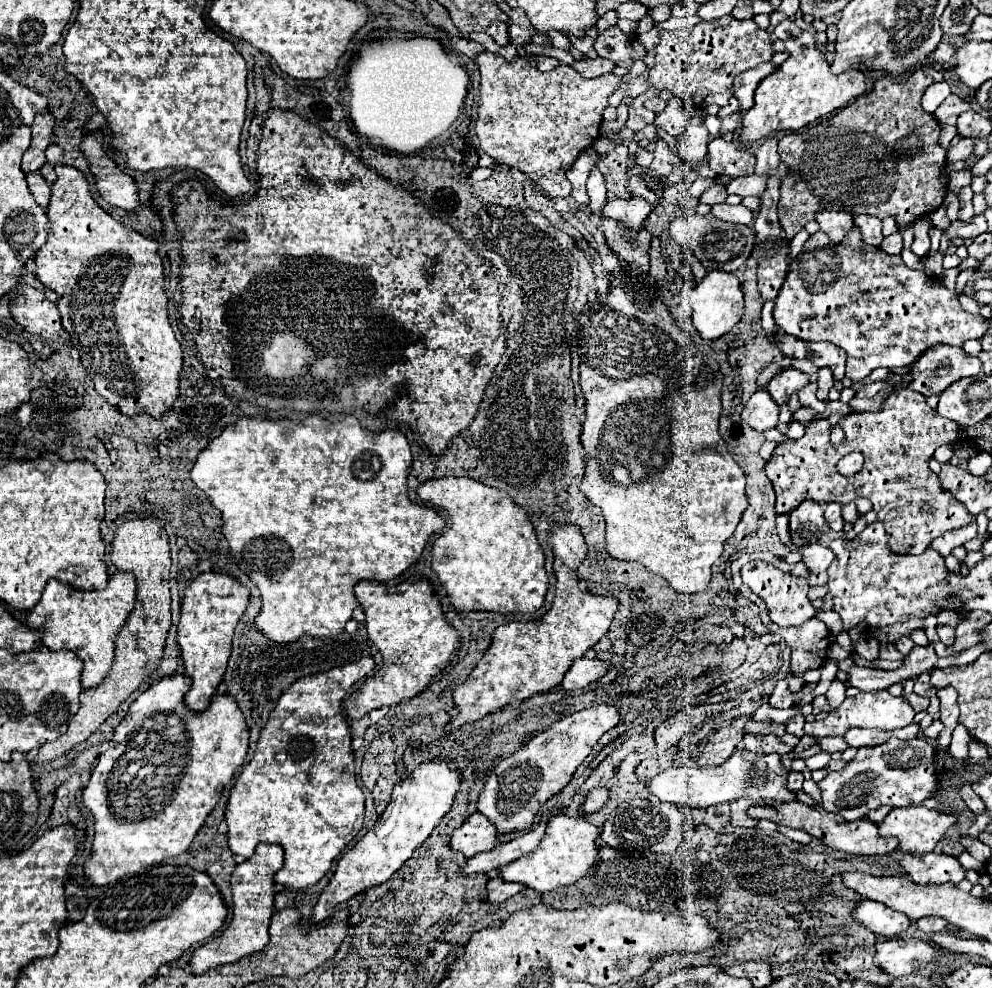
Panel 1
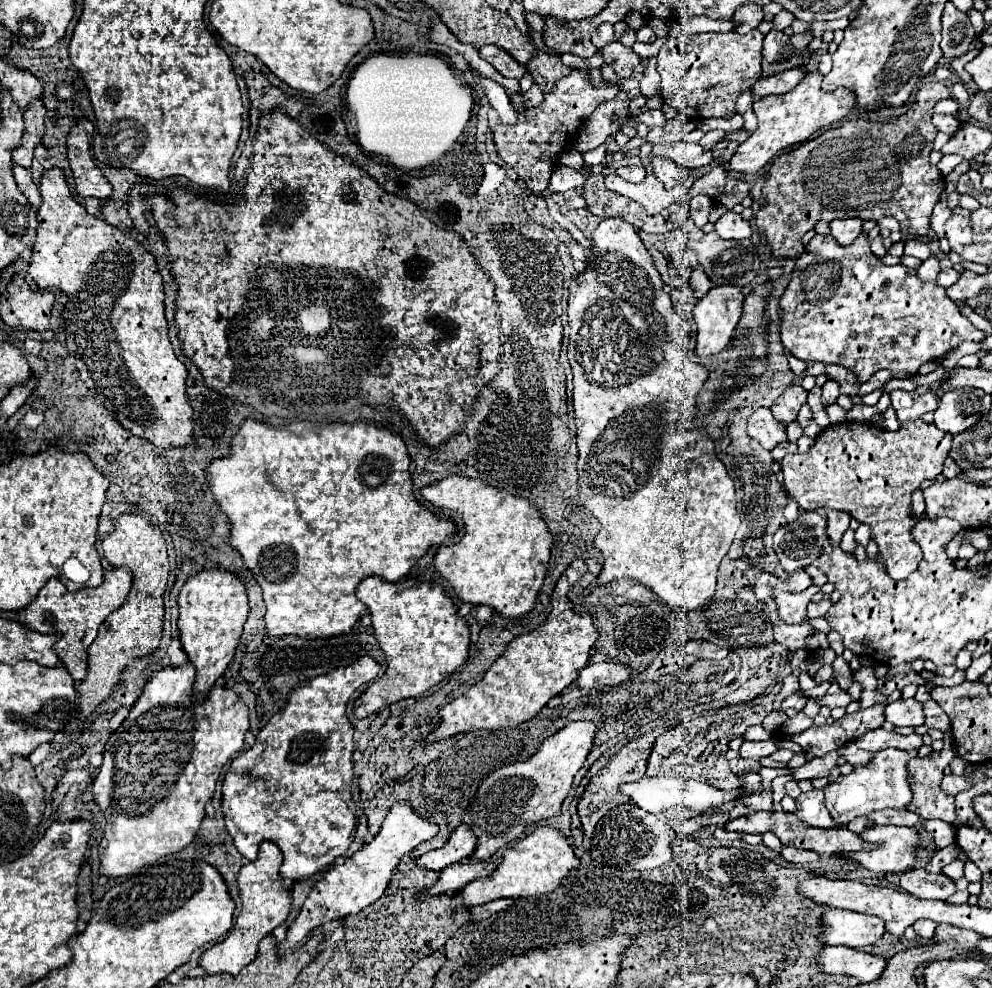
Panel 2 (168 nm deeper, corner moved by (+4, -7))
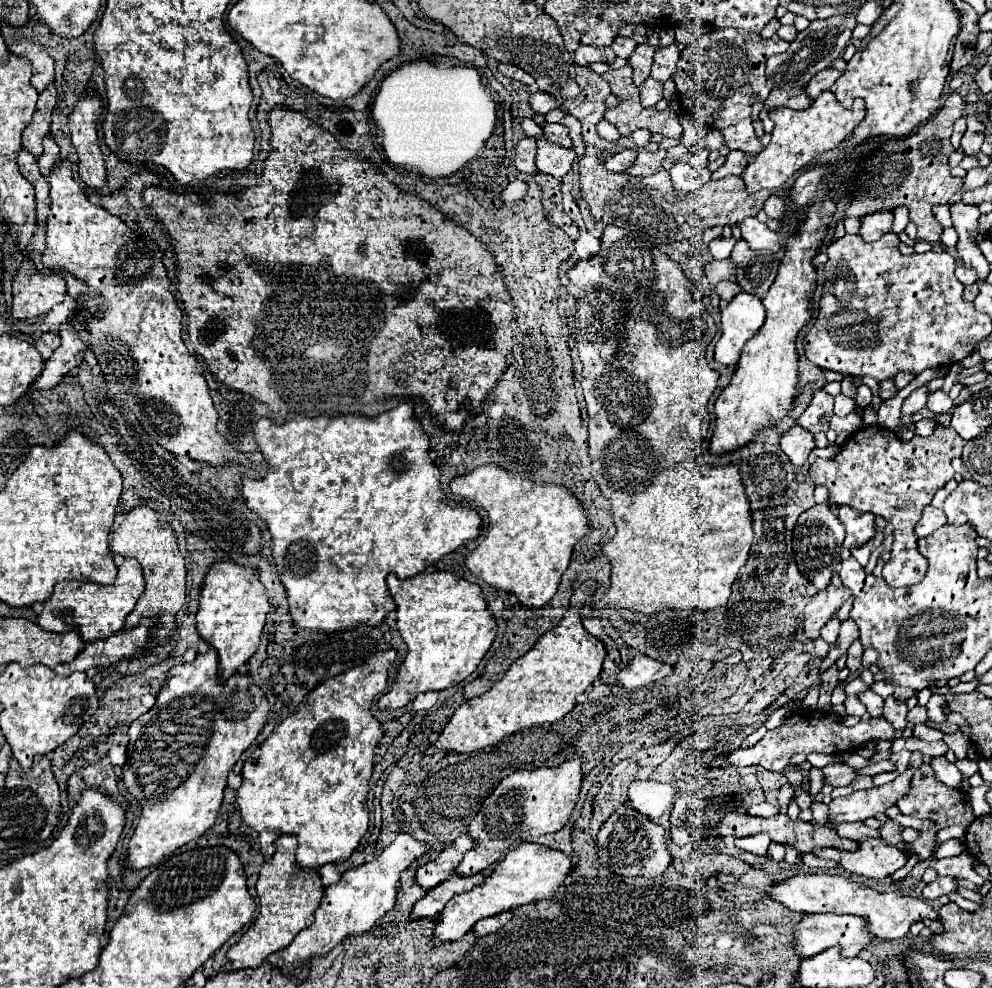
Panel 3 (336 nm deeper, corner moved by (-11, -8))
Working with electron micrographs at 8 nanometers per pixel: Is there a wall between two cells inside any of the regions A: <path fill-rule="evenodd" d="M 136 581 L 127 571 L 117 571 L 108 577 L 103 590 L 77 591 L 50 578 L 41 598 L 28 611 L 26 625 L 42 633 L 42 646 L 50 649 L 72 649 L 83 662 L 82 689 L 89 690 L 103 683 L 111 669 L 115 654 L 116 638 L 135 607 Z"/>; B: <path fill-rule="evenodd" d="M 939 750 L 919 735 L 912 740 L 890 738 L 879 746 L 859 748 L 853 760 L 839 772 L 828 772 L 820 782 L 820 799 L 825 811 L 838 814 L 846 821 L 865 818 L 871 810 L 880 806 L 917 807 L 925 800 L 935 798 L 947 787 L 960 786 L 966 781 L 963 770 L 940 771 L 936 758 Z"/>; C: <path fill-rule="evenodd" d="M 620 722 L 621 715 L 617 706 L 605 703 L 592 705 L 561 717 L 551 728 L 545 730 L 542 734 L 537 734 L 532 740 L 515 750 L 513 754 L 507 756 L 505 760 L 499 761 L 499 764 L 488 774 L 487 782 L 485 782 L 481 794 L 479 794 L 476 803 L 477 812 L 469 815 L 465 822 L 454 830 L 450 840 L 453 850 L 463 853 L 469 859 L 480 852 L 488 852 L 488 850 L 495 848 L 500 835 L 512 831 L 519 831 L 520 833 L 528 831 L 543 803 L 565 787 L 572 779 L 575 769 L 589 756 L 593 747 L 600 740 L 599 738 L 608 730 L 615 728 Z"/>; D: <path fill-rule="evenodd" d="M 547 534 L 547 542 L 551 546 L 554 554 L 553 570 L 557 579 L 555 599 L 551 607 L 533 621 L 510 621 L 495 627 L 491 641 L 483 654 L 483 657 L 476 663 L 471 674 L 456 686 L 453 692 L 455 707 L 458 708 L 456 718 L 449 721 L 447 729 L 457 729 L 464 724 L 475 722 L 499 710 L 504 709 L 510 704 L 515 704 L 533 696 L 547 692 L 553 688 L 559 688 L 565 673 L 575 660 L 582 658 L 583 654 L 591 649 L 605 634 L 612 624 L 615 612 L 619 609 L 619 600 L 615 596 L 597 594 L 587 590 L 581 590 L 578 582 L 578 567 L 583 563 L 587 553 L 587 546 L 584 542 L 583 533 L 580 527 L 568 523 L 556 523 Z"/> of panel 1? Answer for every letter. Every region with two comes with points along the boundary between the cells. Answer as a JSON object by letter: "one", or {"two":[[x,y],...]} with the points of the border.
{"A":"one","B":"one","C":{"two":[[477,811],[488,817],[500,834]]},"D":"one"}

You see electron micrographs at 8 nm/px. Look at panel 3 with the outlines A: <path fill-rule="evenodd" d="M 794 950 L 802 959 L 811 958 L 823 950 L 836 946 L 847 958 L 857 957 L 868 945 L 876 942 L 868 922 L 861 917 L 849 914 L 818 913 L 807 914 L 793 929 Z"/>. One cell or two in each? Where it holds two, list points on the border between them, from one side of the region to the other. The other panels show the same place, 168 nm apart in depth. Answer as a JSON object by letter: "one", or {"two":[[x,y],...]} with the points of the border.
{"A":"one"}

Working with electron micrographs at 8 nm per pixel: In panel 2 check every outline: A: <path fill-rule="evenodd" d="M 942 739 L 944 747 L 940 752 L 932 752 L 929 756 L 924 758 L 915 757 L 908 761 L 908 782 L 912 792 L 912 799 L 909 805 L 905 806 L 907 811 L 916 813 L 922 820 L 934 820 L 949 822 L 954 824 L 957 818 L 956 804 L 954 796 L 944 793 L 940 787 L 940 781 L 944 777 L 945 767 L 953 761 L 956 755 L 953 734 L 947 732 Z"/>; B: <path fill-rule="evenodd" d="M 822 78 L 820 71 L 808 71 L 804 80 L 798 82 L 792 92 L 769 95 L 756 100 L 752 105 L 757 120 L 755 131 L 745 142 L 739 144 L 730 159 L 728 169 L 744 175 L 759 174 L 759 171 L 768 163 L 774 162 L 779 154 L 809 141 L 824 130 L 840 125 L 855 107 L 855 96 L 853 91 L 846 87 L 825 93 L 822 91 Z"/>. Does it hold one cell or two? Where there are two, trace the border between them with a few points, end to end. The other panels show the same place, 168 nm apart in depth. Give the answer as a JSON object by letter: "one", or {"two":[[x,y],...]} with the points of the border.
{"A":"one","B":"one"}

